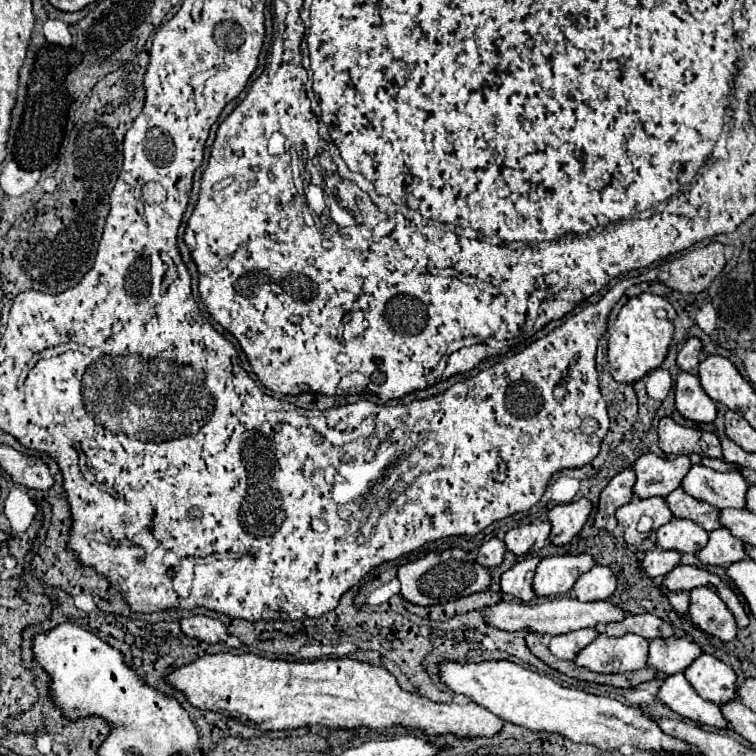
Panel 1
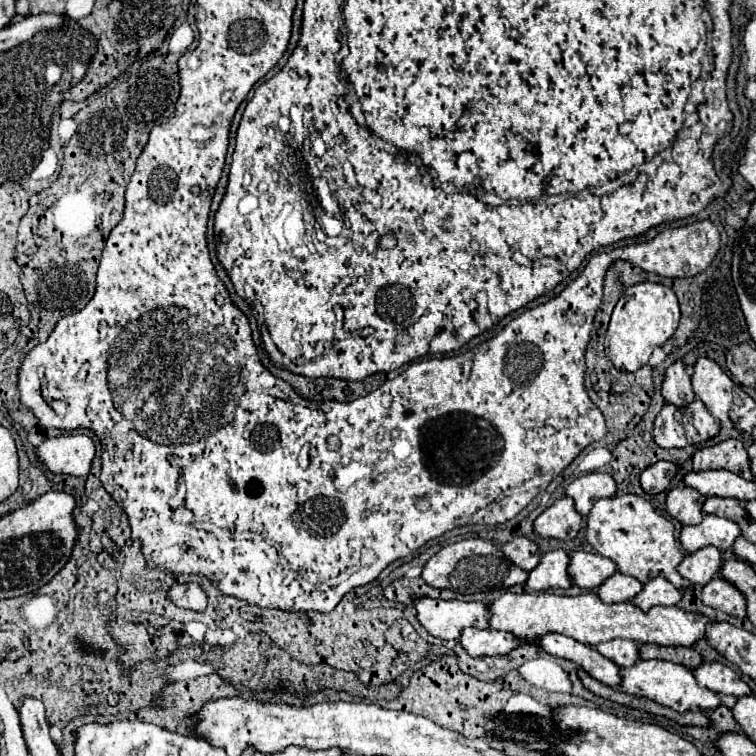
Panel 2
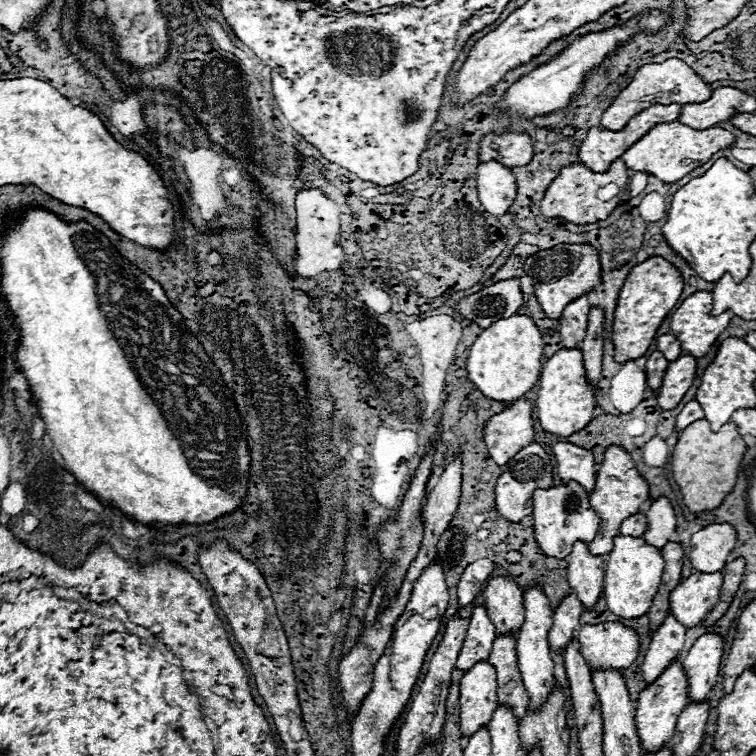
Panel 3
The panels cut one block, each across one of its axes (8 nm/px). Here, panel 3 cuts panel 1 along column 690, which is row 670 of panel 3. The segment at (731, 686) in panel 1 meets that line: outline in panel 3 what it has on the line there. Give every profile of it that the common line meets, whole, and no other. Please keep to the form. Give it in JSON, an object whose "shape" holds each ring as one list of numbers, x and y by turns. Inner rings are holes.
{"shape":[[676,658,672,664,652,682,648,684,638,698,638,708,636,708,636,726,638,726,638,736,642,742,642,748,646,752,658,752,662,746,666,746,676,730,678,714,686,708,688,704,688,678,682,668,682,662]]}

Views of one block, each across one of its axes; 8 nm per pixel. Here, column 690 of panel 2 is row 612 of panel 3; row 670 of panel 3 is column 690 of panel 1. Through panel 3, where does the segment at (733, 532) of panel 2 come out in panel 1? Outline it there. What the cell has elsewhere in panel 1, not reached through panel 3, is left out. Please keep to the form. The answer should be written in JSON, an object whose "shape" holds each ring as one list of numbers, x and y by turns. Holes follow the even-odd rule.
{"shape":[[672,518,656,530,656,544,664,550,678,550,698,554,708,542,708,532,692,520]]}

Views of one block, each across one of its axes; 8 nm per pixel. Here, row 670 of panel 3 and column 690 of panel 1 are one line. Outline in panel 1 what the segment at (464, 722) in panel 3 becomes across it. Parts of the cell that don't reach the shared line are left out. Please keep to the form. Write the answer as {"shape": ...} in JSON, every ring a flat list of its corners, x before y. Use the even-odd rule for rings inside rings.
{"shape":[[692,464,692,468,688,470,688,474,680,482,680,486,692,498,708,502,708,504,712,504,712,506,716,506,720,510,722,508,744,508,744,504,746,504,748,484,746,484,746,480,742,478,740,472,716,472,712,468,702,466,702,464]]}

